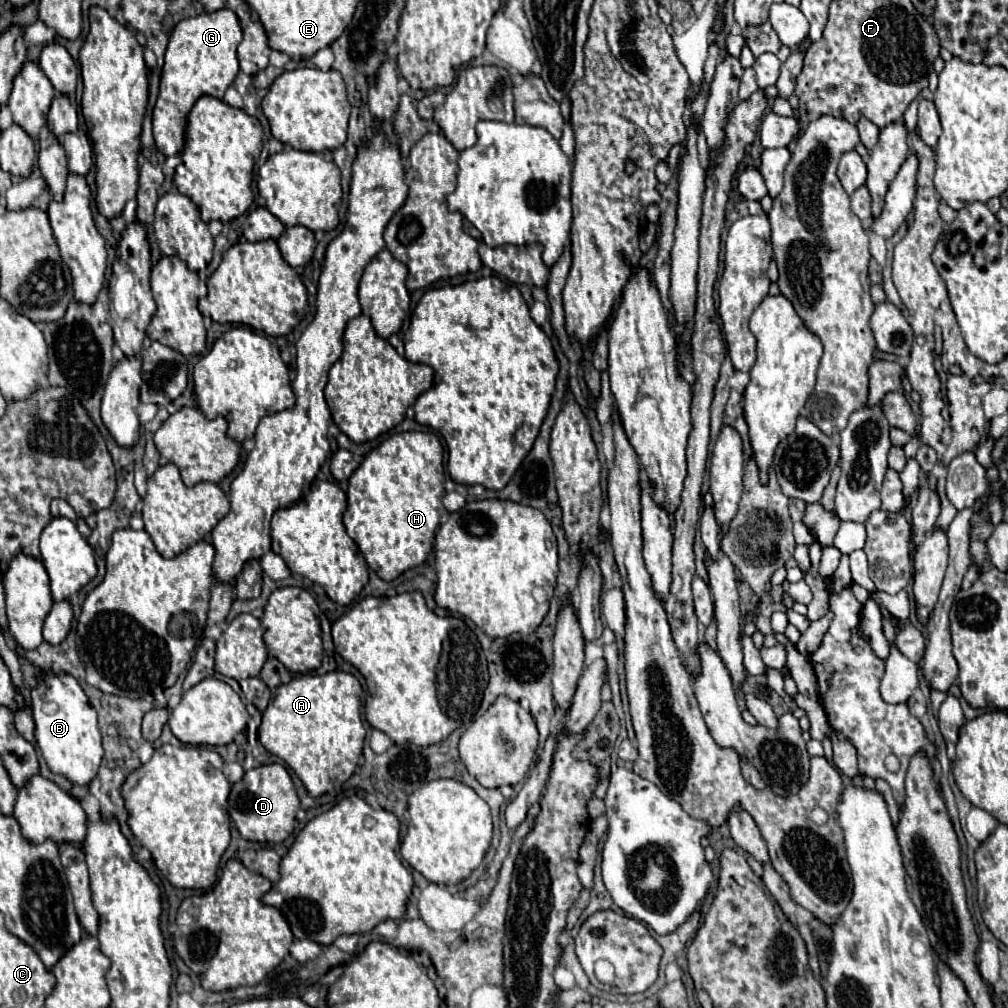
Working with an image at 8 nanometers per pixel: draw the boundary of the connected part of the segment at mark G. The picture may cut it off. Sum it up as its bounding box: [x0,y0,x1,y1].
[152,8,240,156]

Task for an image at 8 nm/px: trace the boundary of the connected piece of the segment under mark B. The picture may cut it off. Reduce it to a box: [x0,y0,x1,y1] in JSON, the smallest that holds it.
[32,672,104,786]

